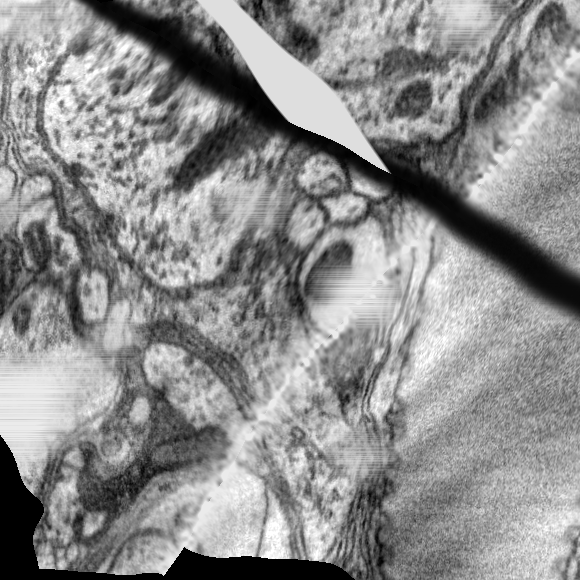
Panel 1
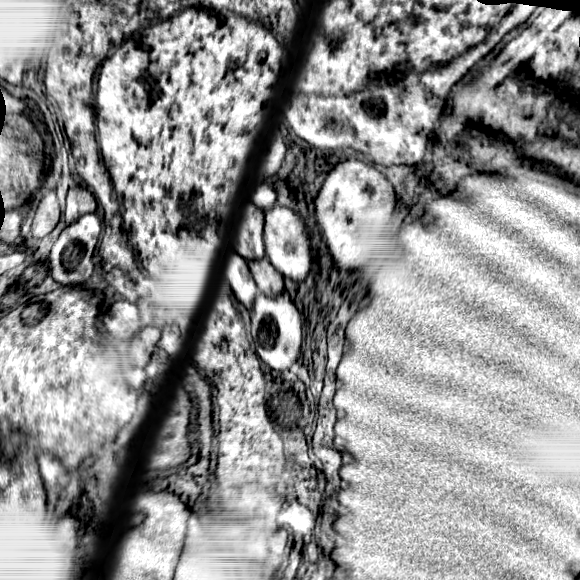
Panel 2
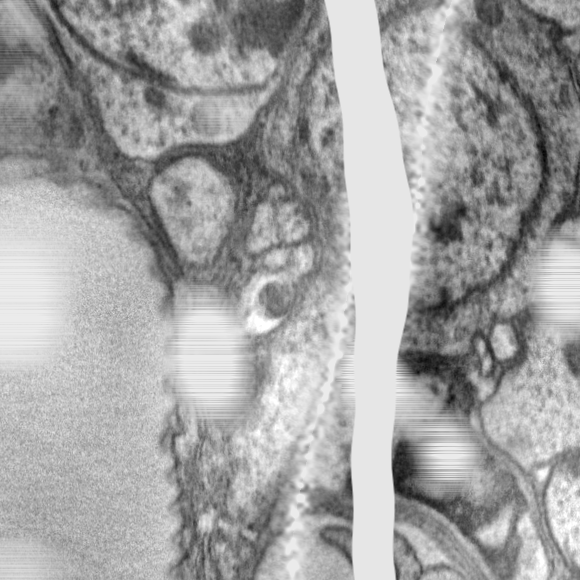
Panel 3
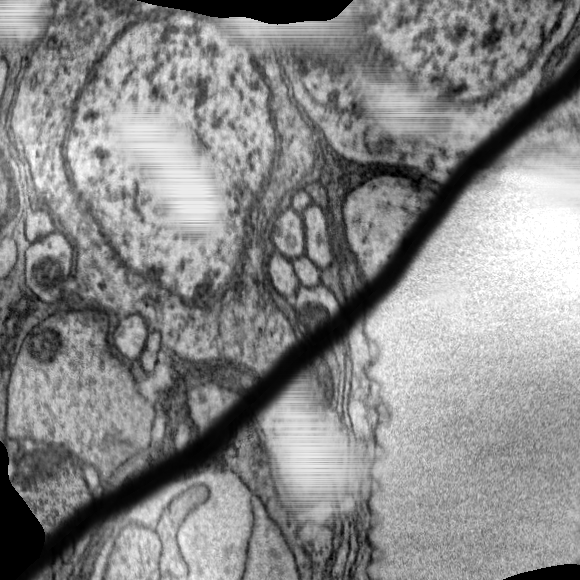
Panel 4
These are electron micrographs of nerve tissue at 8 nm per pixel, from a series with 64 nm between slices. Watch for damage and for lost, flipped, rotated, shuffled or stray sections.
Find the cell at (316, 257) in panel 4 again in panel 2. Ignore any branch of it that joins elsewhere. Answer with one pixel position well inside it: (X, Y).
(288, 245)

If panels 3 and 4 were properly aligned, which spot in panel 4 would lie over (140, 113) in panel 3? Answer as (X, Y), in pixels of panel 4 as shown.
(454, 142)

